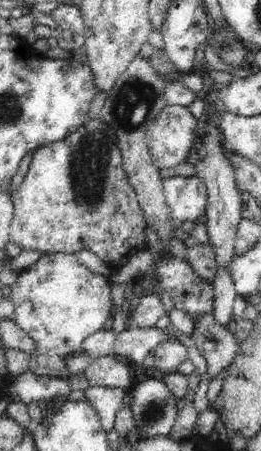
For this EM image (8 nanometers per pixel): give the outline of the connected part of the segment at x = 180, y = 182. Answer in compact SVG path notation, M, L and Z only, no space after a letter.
M167 173L162 187L171 219L176 226L185 221L197 221L205 215L208 205L207 189L204 180L198 174L195 177L173 177Z

